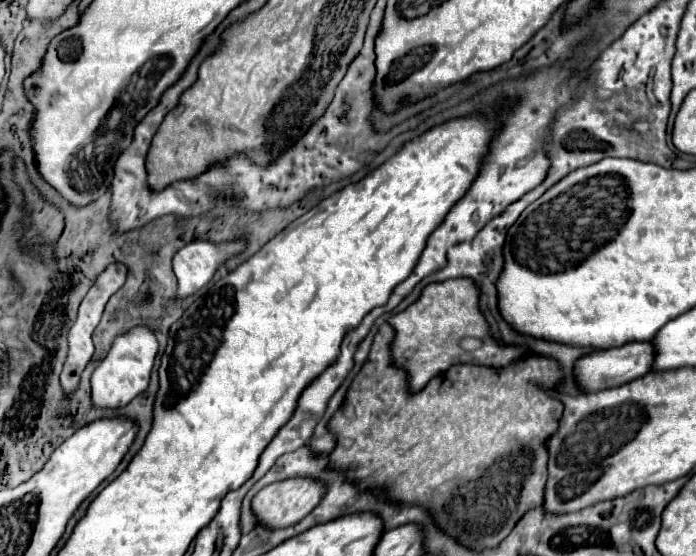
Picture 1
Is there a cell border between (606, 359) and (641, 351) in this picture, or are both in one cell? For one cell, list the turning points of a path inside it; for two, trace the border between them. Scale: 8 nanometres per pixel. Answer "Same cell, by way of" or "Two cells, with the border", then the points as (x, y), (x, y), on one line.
Same cell, by way of (638, 349)

